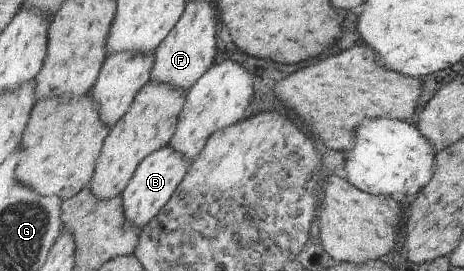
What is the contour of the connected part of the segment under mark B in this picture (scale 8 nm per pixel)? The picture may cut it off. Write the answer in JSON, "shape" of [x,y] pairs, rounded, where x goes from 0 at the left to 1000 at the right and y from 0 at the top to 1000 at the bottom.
{"shape":[[[366,528],[328,561],[323,576],[315,576],[263,712],[276,812],[284,812],[284,827],[293,827],[297,841],[315,841],[379,716],[379,701],[401,657],[412,613],[414,598],[388,561],[379,561],[379,546],[371,546]]]}

